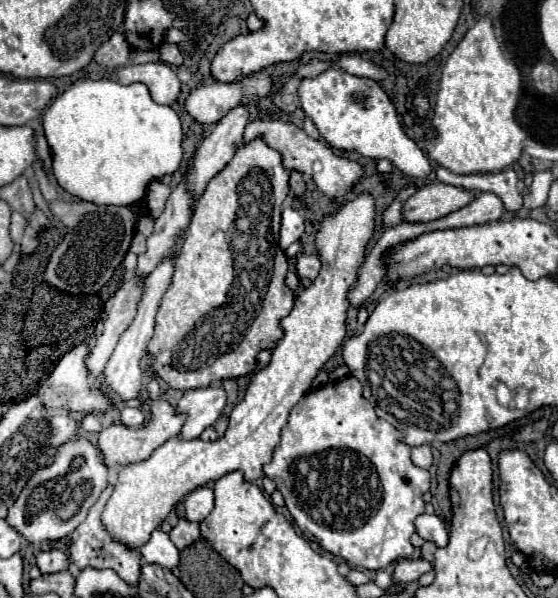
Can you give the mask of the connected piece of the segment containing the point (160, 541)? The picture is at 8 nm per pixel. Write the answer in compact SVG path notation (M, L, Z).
M156 529L150 537L150 541L140 549L142 557L146 563L156 563L160 567L166 567L166 569L176 569L178 563L180 563L180 551L176 549L176 545L170 541L170 537Z

